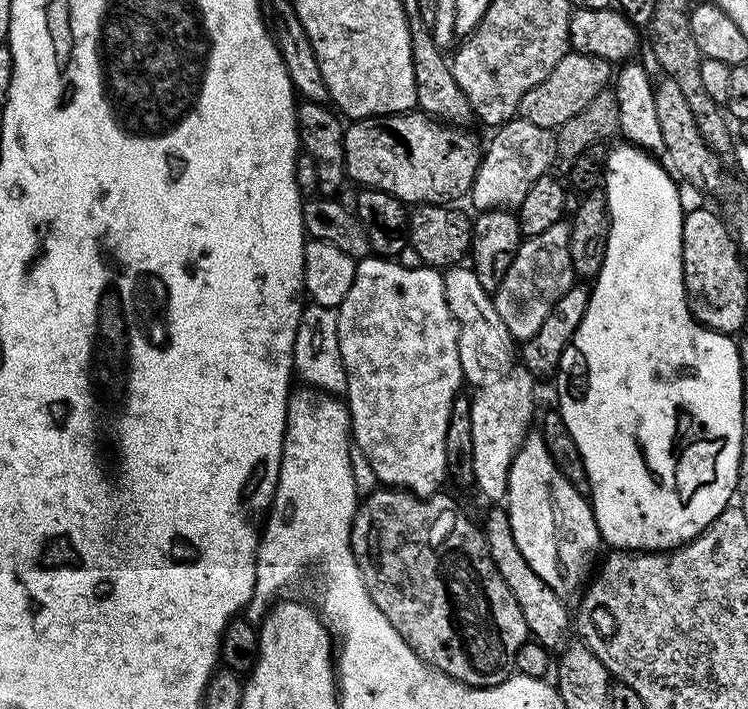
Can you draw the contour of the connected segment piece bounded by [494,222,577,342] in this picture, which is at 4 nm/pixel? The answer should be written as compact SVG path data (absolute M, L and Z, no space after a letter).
M561 222L542 230L542 234L527 237L518 254L514 254L514 262L510 262L502 286L494 293L498 315L506 322L506 330L510 330L513 340L523 342L534 338L542 322L546 322L546 314L554 310L554 302L572 288L577 274L571 264L570 238L570 224Z

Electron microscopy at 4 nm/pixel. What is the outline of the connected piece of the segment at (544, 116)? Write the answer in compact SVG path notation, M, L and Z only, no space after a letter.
M570 50L562 62L558 62L558 66L554 66L554 70L550 70L542 82L538 82L538 86L526 90L520 103L519 119L534 122L534 126L558 129L570 122L574 114L586 110L586 106L590 106L590 102L594 102L594 98L598 98L598 94L609 87L613 76L614 68L609 61Z

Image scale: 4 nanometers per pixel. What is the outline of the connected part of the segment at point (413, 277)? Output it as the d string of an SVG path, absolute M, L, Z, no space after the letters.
M369 254L356 261L354 286L334 312L334 339L338 342L348 379L346 403L352 420L355 447L369 459L381 485L402 488L415 496L434 496L449 475L446 428L451 404L464 384L458 362L458 326L446 302L444 277L435 268L407 269L395 259Z

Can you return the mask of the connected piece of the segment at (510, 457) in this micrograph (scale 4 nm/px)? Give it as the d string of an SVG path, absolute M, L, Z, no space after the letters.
M514 366L505 376L490 382L482 389L479 389L471 397L472 413L470 419L473 422L473 478L475 487L480 487L480 492L488 502L500 502L508 494L508 475L510 466L514 462L514 454L522 446L524 437L529 435L531 426L534 424L536 412L536 384L537 377L528 373L528 369L523 366Z

